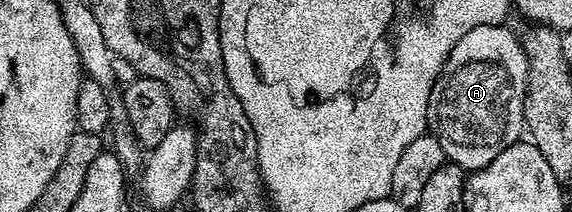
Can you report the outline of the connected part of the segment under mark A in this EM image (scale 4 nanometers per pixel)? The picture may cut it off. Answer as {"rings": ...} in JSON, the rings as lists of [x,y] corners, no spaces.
{"rings":[[[477,25],[477,29],[469,29],[469,33],[465,33],[457,45],[453,45],[453,53],[449,53],[443,72],[433,85],[433,93],[429,93],[427,130],[437,137],[437,141],[441,141],[444,156],[467,173],[489,165],[497,153],[520,142],[525,131],[523,114],[527,92],[527,58],[520,36],[514,35],[509,28],[507,25]]]}

